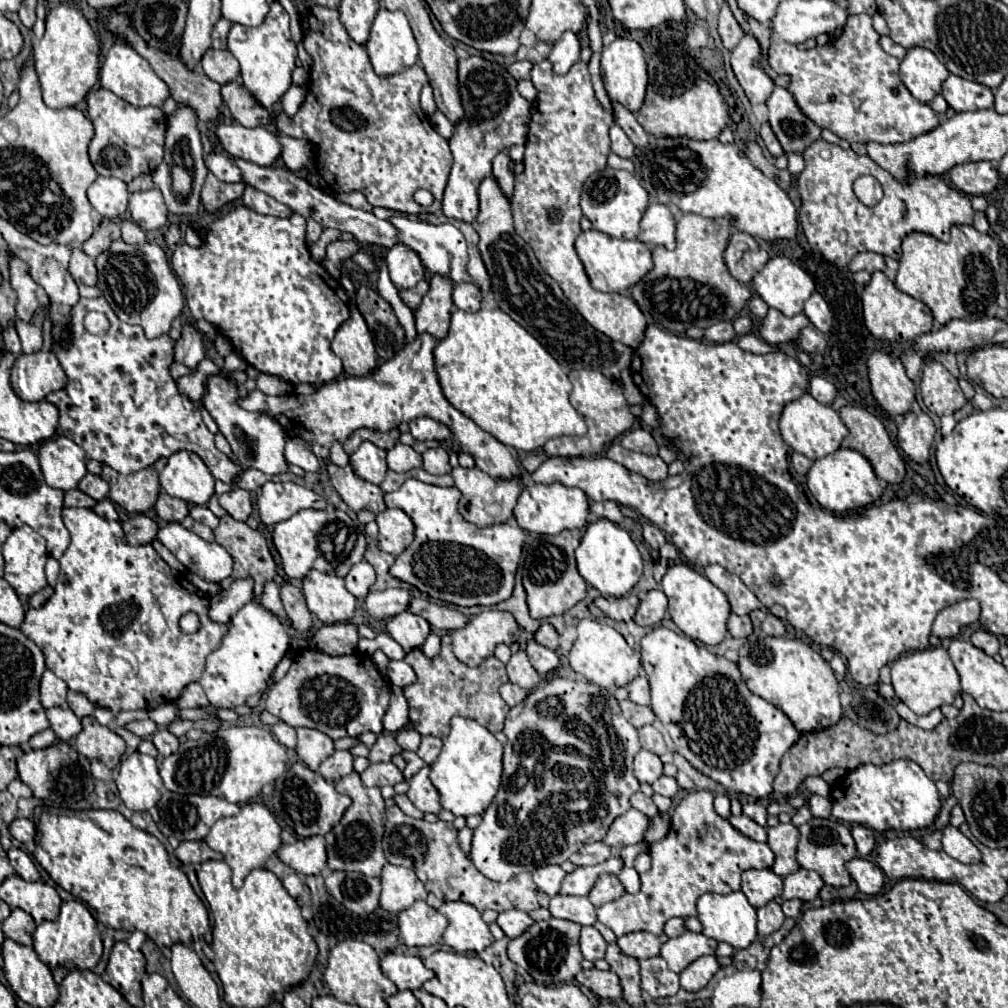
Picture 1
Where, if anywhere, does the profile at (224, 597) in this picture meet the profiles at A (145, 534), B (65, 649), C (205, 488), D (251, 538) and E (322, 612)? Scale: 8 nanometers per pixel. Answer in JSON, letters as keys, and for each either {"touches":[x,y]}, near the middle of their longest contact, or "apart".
{"A":"apart","B":{"touches":[210,616]},"C":"apart","D":{"touches":[252,583]},"E":"apart"}

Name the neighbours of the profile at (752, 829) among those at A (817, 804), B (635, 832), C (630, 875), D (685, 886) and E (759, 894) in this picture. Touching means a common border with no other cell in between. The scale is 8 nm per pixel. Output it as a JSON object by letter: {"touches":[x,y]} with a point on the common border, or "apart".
{"A":"apart","B":"apart","C":"apart","D":{"touches":[742,833]},"E":"apart"}

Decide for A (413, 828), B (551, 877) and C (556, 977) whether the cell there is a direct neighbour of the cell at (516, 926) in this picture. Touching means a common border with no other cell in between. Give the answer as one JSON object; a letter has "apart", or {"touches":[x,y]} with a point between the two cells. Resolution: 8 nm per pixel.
{"A":{"touches":[514,908]},"B":"apart","C":{"touches":[522,932]}}

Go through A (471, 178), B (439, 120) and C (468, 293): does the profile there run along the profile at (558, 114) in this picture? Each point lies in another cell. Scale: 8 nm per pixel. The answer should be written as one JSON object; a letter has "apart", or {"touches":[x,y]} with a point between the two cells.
{"A":{"touches":[527,123]},"B":"apart","C":"apart"}

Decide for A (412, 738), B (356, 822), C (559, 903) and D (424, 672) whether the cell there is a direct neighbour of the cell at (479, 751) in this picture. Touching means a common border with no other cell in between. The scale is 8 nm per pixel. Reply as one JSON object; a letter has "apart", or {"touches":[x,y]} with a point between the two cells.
{"A":"apart","B":"apart","C":"apart","D":{"touches":[472,719]}}

